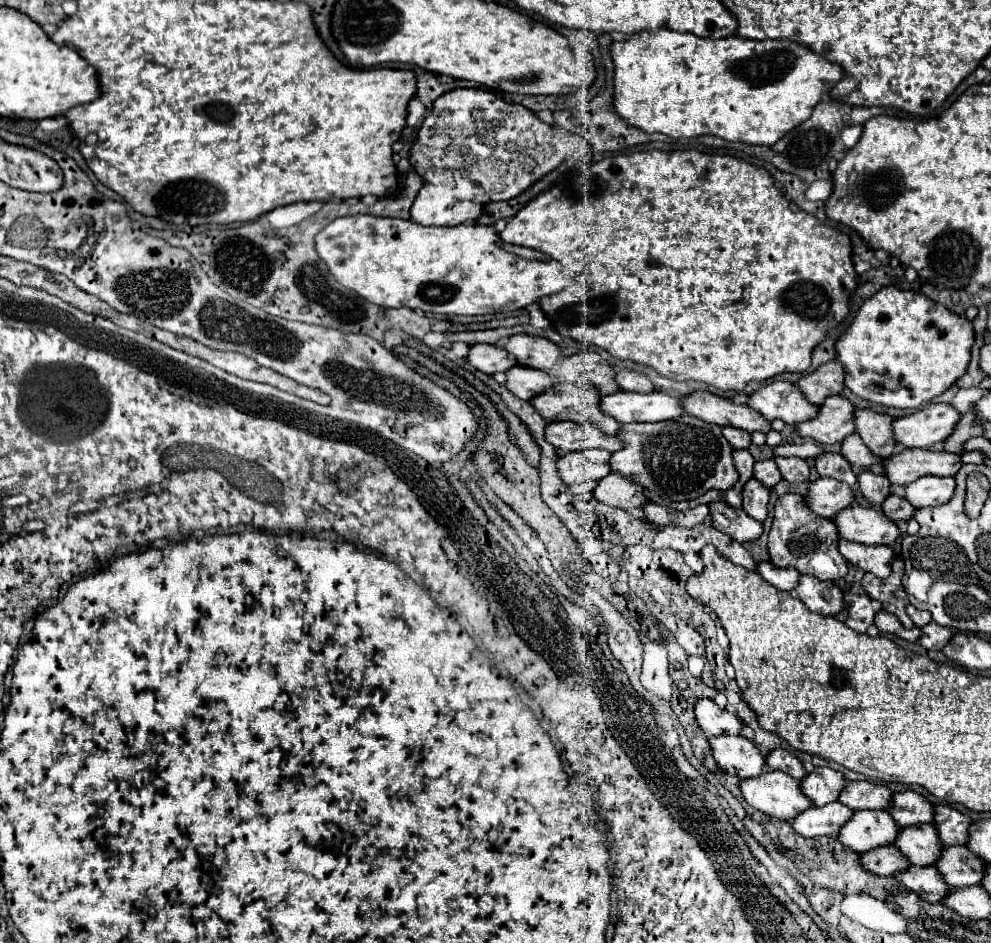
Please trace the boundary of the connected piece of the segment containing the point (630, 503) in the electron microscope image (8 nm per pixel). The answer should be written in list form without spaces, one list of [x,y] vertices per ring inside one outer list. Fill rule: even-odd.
[[[610,472],[606,478],[600,480],[596,488],[596,500],[622,510],[642,508],[650,502],[644,496],[644,488],[640,484],[634,484],[630,478],[616,472]]]

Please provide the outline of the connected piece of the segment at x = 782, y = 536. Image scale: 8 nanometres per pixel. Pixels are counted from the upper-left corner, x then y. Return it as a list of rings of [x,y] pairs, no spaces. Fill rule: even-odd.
[[[784,494],[776,500],[774,522],[772,522],[772,528],[770,528],[770,534],[768,534],[768,552],[770,552],[770,562],[774,566],[784,566],[784,568],[792,566],[800,574],[812,574],[820,580],[844,578],[848,574],[848,562],[838,552],[838,540],[840,540],[840,534],[838,534],[834,520],[814,516],[814,512],[810,512],[808,504],[804,506],[804,496]],[[816,554],[826,554],[828,560],[832,560],[834,566],[832,566],[830,572],[818,572],[810,564]]]

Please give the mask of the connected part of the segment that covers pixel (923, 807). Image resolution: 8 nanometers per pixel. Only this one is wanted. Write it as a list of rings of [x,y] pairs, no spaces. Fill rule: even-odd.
[[[906,790],[898,792],[892,798],[892,806],[888,810],[892,818],[902,826],[914,826],[914,824],[926,824],[934,822],[934,806],[918,792]]]

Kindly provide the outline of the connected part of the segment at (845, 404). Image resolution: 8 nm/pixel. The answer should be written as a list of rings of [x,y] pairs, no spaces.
[[[830,396],[822,406],[820,406],[820,412],[814,420],[808,420],[808,422],[802,422],[796,426],[796,430],[800,432],[800,436],[804,438],[812,438],[814,442],[818,444],[836,444],[836,442],[842,442],[846,436],[850,436],[854,432],[854,404],[844,398],[844,396]]]

